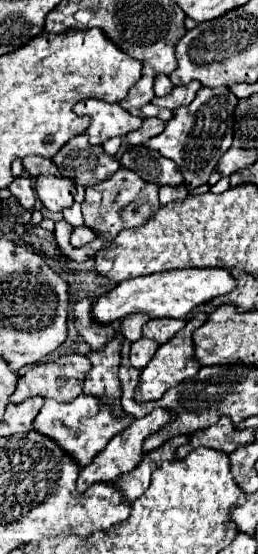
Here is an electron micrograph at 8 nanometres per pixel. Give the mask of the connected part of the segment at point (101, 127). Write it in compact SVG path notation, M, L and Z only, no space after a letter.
M83 99L75 105L77 115L87 115L91 119L87 135L91 145L103 145L111 137L123 137L141 127L143 119L133 117L129 111L121 109L117 103L105 103L99 99Z

